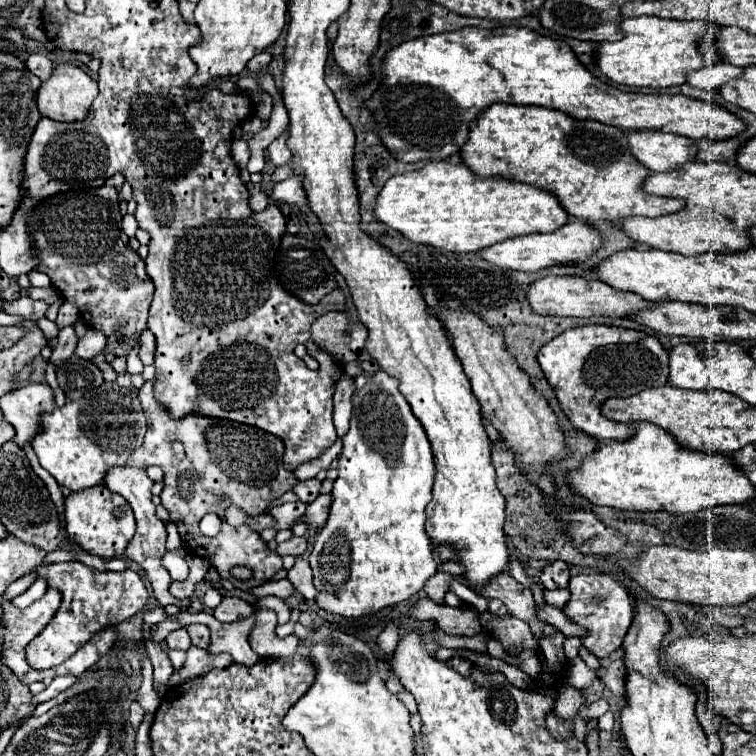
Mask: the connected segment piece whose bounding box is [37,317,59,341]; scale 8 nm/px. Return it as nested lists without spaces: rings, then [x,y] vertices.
[[[47,317],[39,319],[39,321],[37,321],[37,325],[39,325],[39,329],[43,331],[43,335],[47,337],[47,341],[53,341],[53,339],[57,337],[57,331],[59,331],[59,327],[57,327],[53,321],[49,321]]]

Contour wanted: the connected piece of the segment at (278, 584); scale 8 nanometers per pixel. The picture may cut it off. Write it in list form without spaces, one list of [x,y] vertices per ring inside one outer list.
[[[281,579],[281,581],[267,581],[255,589],[249,589],[249,593],[253,597],[265,597],[265,595],[275,595],[279,599],[285,599],[287,595],[291,595],[293,585],[289,583],[289,579]]]

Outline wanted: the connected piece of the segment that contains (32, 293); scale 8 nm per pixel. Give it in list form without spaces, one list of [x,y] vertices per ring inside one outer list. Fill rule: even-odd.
[[[30,286],[29,297],[33,300],[43,300],[48,305],[51,305],[60,298],[60,293],[53,286],[52,288],[37,288]]]

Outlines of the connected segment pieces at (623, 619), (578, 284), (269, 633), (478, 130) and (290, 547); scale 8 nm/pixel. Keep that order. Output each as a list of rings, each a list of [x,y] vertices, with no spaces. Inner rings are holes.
[[[601,573],[571,577],[569,591],[571,598],[563,607],[563,613],[573,623],[588,630],[588,635],[582,640],[583,646],[590,653],[599,655],[599,659],[617,651],[623,645],[623,639],[633,619],[633,601],[629,593],[615,579],[611,579],[609,575],[601,575]]]
[[[543,277],[529,285],[527,301],[531,309],[539,315],[563,315],[563,317],[627,317],[629,313],[637,313],[639,309],[649,307],[645,299],[635,293],[623,293],[599,279],[583,279],[583,277]]]
[[[271,609],[257,611],[255,631],[249,635],[249,645],[261,657],[281,657],[293,655],[299,640],[296,638],[279,639],[275,635],[277,615]]]
[[[493,103],[475,121],[469,131],[467,143],[459,151],[461,161],[471,169],[475,177],[503,177],[521,183],[529,183],[543,191],[553,193],[563,209],[583,221],[615,221],[621,217],[659,217],[683,209],[683,199],[667,199],[657,195],[647,195],[641,189],[643,177],[649,175],[635,157],[631,157],[625,133],[617,127],[603,125],[599,121],[573,119],[561,111],[551,111],[547,107],[519,107],[507,103]]]
[[[291,537],[289,541],[277,545],[277,553],[279,553],[279,557],[285,557],[285,555],[293,555],[293,557],[297,557],[297,555],[303,555],[305,549],[307,549],[307,541],[305,541],[303,537]]]

